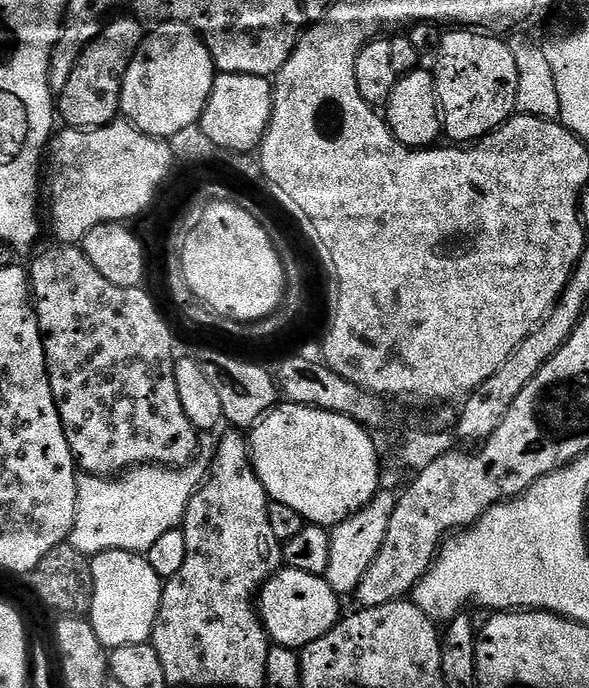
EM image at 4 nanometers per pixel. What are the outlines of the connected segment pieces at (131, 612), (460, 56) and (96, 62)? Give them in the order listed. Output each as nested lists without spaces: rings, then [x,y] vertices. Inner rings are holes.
[[[122,550],[100,552],[91,557],[92,562],[92,611],[90,623],[94,634],[98,634],[98,642],[111,650],[118,646],[134,646],[147,644],[152,639],[152,631],[160,613],[160,603],[164,586],[158,574],[154,574],[154,566],[143,555]]]
[[[448,30],[441,35],[440,51],[434,57],[436,78],[436,97],[440,103],[442,132],[449,136],[456,146],[468,146],[501,128],[516,112],[518,94],[518,66],[514,66],[514,54],[507,43],[499,40],[499,35],[484,30]]]
[[[120,14],[112,19],[101,27],[100,35],[84,47],[74,70],[70,70],[70,78],[66,78],[66,86],[58,94],[58,116],[67,127],[85,130],[104,128],[121,115],[120,99],[126,70],[136,57],[146,28],[132,14]]]

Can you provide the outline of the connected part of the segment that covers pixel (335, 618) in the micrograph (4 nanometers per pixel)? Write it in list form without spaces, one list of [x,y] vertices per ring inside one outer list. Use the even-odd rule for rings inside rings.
[[[284,566],[280,571],[260,589],[258,597],[258,615],[264,628],[268,631],[269,641],[281,648],[295,648],[303,650],[307,644],[322,638],[331,628],[336,627],[342,619],[340,612],[341,597],[330,587],[327,579],[314,574],[302,574],[302,570]]]

